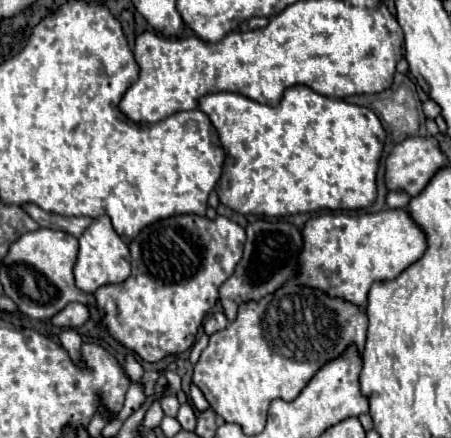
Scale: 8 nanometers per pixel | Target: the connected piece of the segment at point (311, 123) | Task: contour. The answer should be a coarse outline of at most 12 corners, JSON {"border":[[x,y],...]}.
{"border":[[292,86],[200,100],[240,214],[376,200],[370,108]]}

